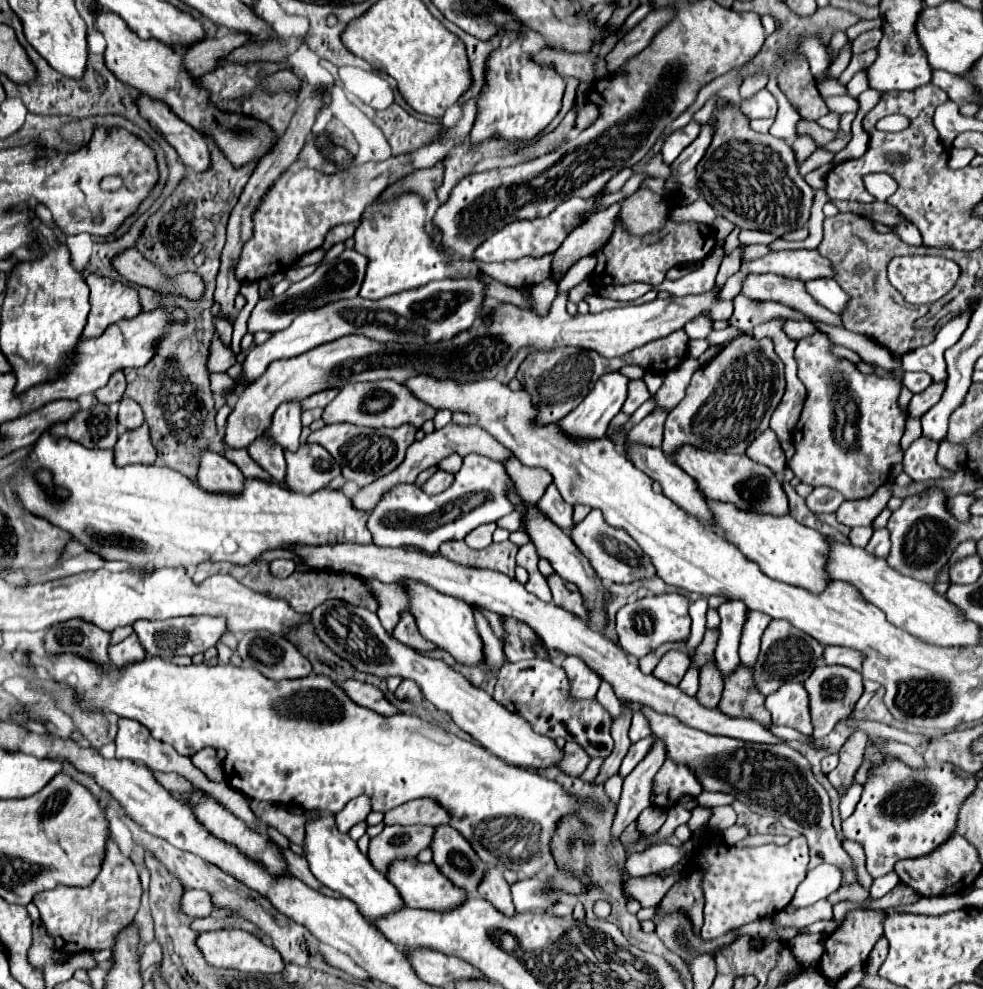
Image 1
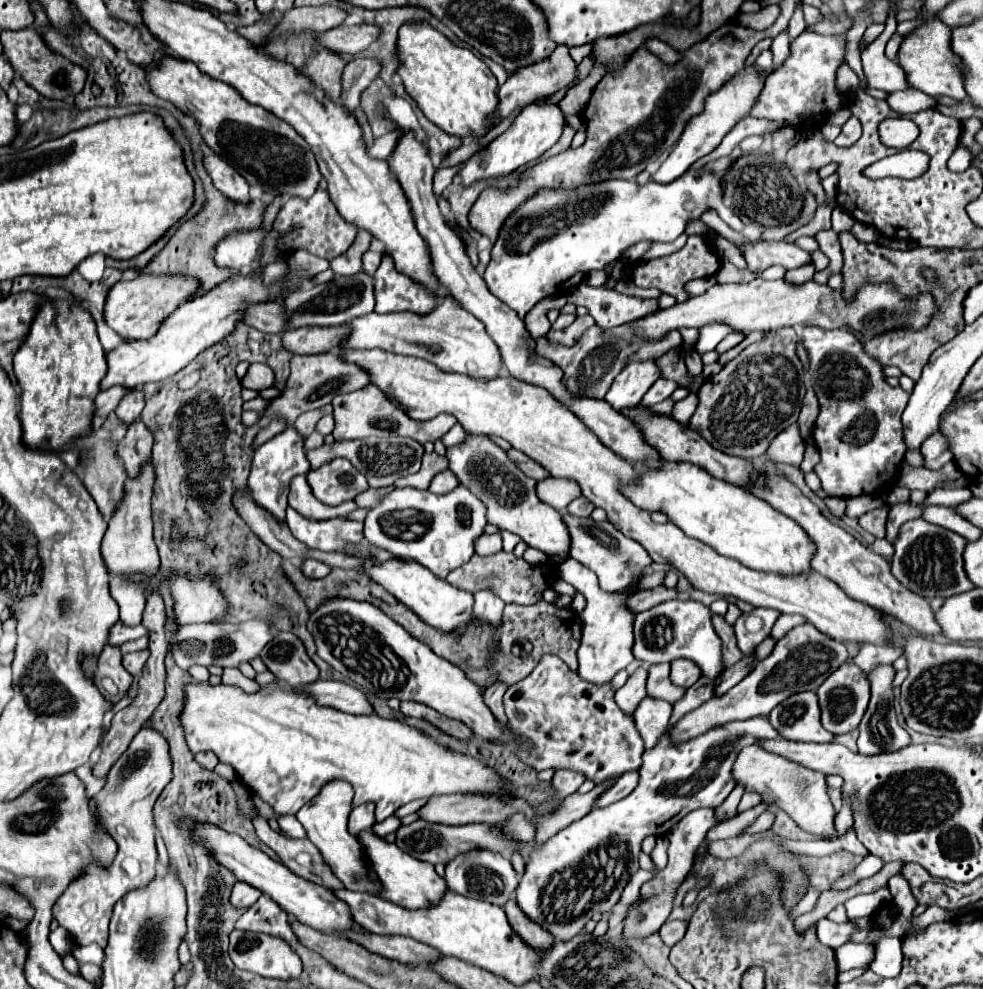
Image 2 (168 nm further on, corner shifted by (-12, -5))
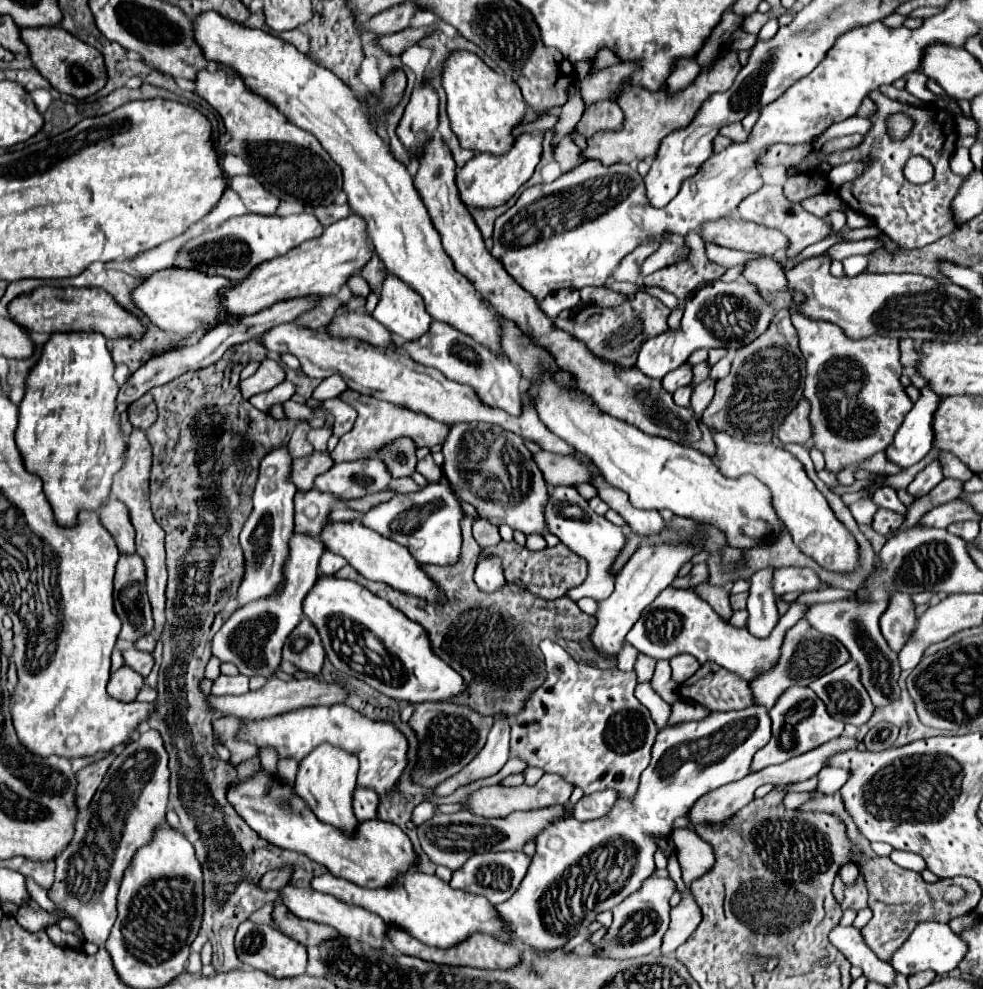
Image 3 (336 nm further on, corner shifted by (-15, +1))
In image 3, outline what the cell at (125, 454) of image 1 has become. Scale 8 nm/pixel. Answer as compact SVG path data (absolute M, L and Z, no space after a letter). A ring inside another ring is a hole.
M121 553L115 573L115 611L123 621L121 639L135 643L153 631L151 605L145 591L145 561L137 553Z

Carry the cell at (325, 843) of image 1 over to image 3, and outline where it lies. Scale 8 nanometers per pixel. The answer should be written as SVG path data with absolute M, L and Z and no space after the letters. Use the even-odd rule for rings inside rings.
M323 743L315 751L311 751L307 759L303 759L303 767L299 767L297 771L295 793L307 803L307 807L321 823L333 825L345 835L351 835L357 827L357 819L353 815L353 805L351 805L357 769L359 769L359 761L355 759L355 755L347 751L339 751L337 747L329 747L329 743Z

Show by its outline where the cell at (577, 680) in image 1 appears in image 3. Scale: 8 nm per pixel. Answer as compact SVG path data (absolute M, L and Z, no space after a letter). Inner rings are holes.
M697 543L679 545L679 547L673 547L673 545L655 545L655 547L643 545L631 555L631 559L625 563L625 567L617 575L615 591L607 599L597 601L597 613L595 613L597 623L595 623L595 627L589 635L589 641L601 657L611 659L611 657L617 657L621 653L621 649L625 647L625 635L637 623L643 609L663 589L667 589L671 585L671 581L677 577L679 567L685 561L689 561L697 551L699 551Z

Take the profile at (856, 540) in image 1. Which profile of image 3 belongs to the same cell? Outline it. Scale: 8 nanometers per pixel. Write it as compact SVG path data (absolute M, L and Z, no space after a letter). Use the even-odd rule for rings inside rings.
M893 593L887 611L881 615L881 633L887 645L899 653L915 629L913 601L909 595Z

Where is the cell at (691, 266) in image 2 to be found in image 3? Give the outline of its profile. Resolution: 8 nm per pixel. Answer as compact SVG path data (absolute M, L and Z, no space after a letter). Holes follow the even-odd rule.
M691 231L685 235L685 245L689 247L689 253L683 259L647 275L643 283L647 287L661 287L673 293L679 301L685 301L691 291L717 281L725 273L723 267L705 257L705 243L697 233Z

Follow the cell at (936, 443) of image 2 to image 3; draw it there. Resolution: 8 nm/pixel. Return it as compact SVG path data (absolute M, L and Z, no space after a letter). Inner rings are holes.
M937 457L935 461L931 461L925 469L921 469L921 471L915 475L915 479L913 479L913 483L907 487L907 491L909 491L911 495L915 495L915 497L921 497L921 495L929 493L941 479L943 479L941 459Z

